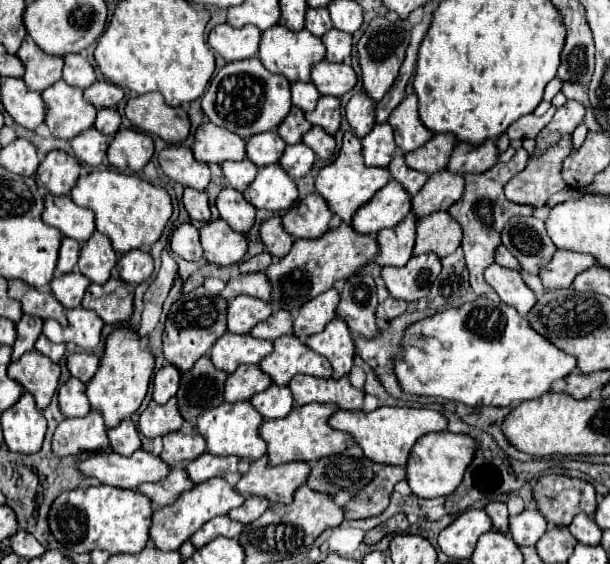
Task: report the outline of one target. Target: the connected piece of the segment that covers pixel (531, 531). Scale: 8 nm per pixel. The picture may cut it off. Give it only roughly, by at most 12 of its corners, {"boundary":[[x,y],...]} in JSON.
{"boundary":[[539,510],[509,520],[517,546],[535,546],[547,520]]}

